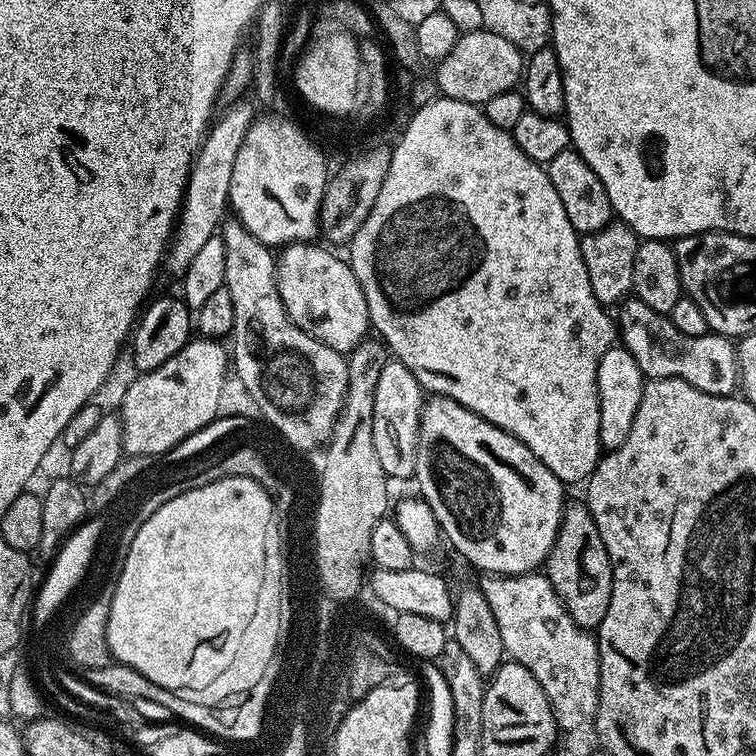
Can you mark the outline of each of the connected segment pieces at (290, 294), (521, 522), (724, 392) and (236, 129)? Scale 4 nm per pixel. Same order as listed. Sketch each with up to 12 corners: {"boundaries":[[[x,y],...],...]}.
{"boundaries":[[[316,242],[279,253],[286,314],[330,350],[370,332],[351,263]],[[449,396],[425,399],[416,474],[480,574],[547,561],[565,485]],[[628,298],[618,340],[648,380],[731,396],[740,382],[729,337],[682,334]],[[233,101],[192,163],[163,275],[183,278],[229,211],[256,110]]]}

